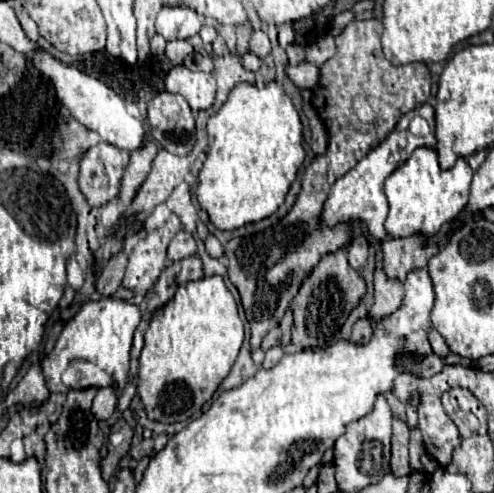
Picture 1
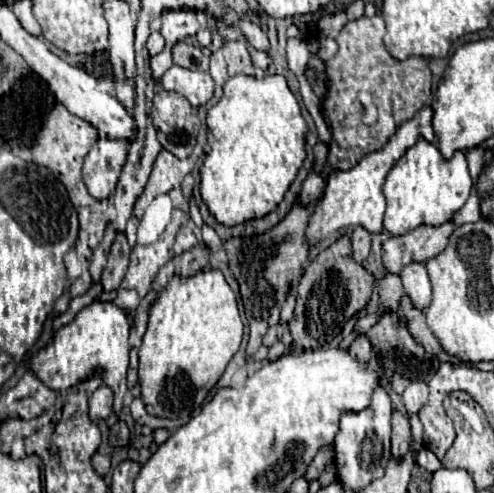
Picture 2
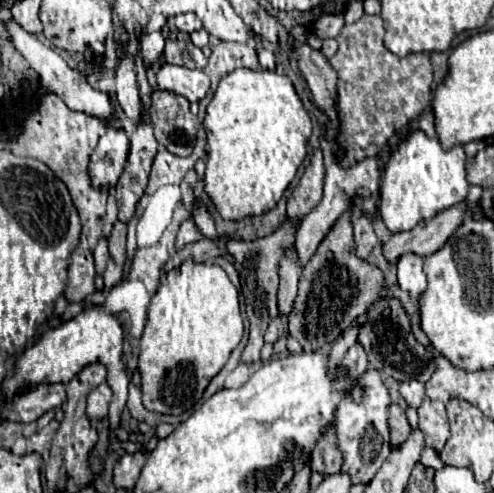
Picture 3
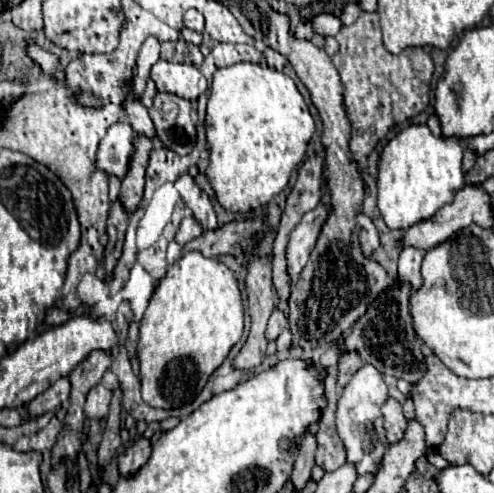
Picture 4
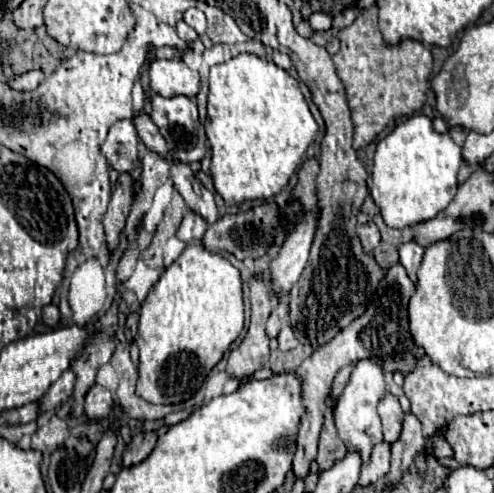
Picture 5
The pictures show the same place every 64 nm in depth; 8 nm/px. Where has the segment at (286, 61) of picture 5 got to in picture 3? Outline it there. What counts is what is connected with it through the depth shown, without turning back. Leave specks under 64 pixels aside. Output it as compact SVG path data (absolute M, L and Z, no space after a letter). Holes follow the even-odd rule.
M262 49L257 53L259 65L263 69L274 70L277 66L277 57L270 49Z

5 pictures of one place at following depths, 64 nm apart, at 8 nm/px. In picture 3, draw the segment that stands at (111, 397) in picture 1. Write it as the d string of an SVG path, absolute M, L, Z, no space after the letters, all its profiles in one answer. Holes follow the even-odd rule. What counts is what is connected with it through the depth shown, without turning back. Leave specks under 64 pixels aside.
M100 384L96 390L92 390L88 396L88 408L86 408L88 418L100 420L100 418L108 416L110 400L112 400L112 390L108 384Z

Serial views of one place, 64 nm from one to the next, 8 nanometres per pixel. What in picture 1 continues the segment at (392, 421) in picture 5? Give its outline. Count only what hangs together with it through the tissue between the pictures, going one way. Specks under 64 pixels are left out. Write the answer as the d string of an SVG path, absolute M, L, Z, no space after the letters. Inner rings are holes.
M394 418L392 422L394 434L392 434L392 474L394 476L410 476L412 468L410 468L410 458L408 458L408 438L410 438L410 430L406 426L404 420Z

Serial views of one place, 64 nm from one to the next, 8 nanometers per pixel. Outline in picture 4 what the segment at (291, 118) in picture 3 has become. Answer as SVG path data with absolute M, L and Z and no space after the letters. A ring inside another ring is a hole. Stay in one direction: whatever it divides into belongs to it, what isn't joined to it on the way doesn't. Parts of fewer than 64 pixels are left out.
M248 62L216 70L204 124L210 148L206 178L228 212L250 212L270 204L288 186L314 134L314 120L294 80Z

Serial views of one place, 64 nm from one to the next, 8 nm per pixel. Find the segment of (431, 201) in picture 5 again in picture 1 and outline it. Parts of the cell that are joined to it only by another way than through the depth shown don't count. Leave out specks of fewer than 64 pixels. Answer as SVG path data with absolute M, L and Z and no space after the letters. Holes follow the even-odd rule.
M418 148L414 154L398 166L384 184L384 192L388 198L388 218L386 230L392 238L404 238L414 234L434 236L440 226L462 212L468 202L468 190L472 182L472 168L464 158L458 158L454 168L440 170L438 156L430 148Z

